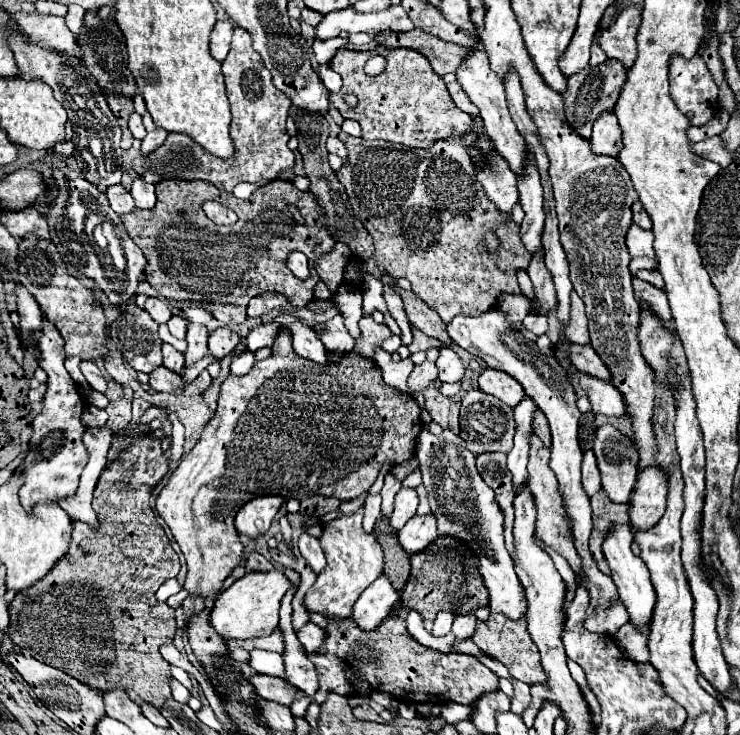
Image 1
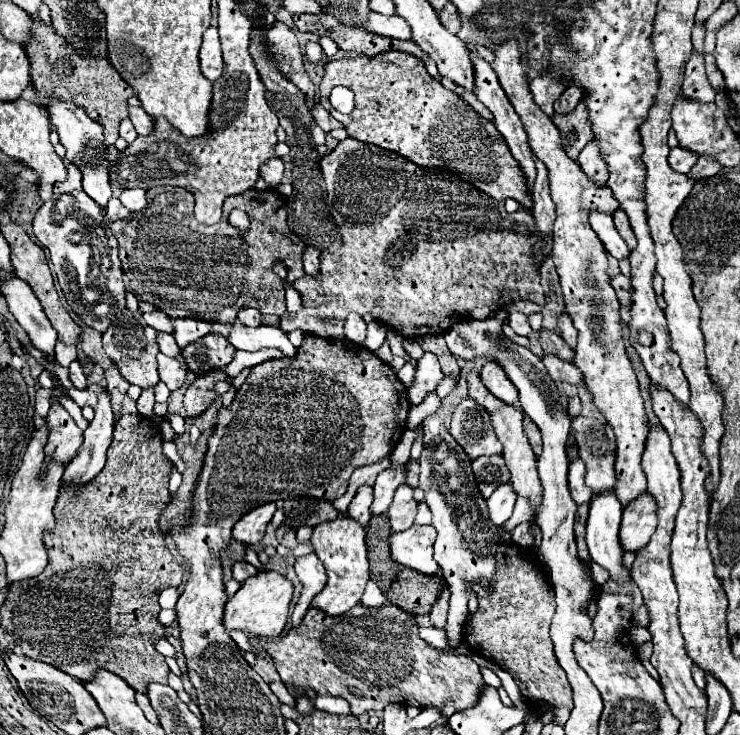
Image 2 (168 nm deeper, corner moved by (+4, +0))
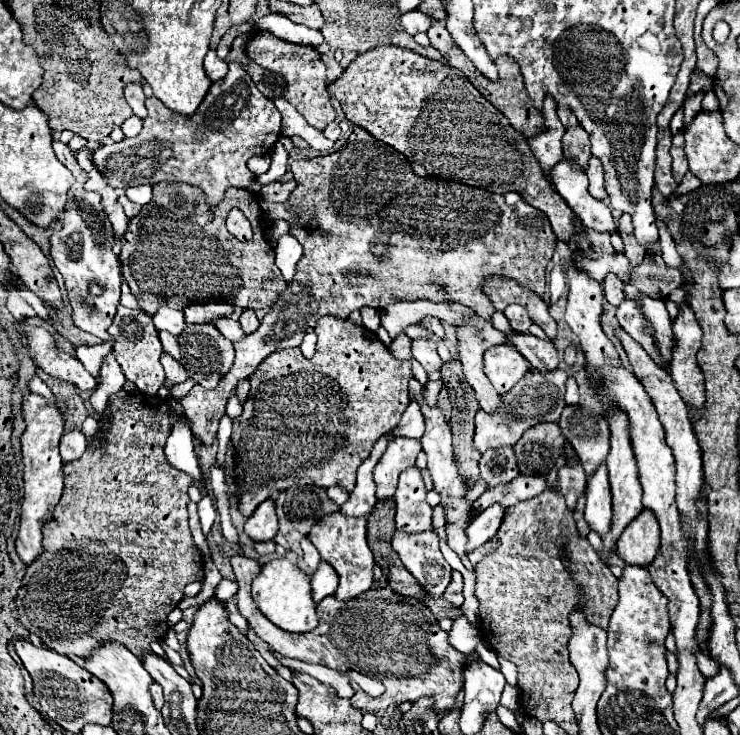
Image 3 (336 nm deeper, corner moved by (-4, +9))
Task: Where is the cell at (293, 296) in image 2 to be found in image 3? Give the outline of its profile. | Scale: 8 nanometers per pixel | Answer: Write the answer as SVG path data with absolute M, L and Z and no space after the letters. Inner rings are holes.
M289 232L289 234L285 234L285 236L281 236L281 238L277 240L275 254L277 254L275 264L279 266L283 278L285 278L287 282L291 282L293 276L295 276L295 266L291 266L291 260L299 260L299 258L303 256L303 246L301 246L299 240Z

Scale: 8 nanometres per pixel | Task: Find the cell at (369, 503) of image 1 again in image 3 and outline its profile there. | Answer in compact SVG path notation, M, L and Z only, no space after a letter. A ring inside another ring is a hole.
M389 438L377 440L371 456L359 466L357 472L357 486L351 492L349 500L341 506L341 512L345 516L365 516L373 510L377 498L375 498L375 486L373 486L373 468L381 458L381 450L385 450L389 444Z

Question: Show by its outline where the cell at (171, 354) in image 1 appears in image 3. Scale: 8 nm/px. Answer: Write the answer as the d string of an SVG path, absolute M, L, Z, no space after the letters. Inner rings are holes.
M163 354L163 356L161 356L161 364L163 364L163 368L165 368L167 382L171 382L171 384L179 384L179 382L185 382L185 380L189 378L189 374L187 374L185 368L181 366L181 362L177 362L173 356Z

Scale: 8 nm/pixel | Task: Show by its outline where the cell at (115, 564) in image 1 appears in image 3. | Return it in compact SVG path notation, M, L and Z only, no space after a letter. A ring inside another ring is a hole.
M127 394L123 398L113 398L113 402L109 404L111 410L111 430L109 430L109 438L105 442L105 446L87 446L85 454L73 462L65 462L63 466L63 476L65 476L65 502L59 502L53 510L53 518L43 526L43 546L45 552L41 554L41 558L37 558L37 562L31 562L27 566L27 572L21 580L21 588L17 590L17 612L19 612L19 622L23 628L27 628L31 634L39 636L41 642L49 648L55 650L57 654L65 654L65 656L77 656L77 658L87 658L89 652L93 652L95 648L99 648L101 644L105 644L107 640L119 642L123 644L131 654L135 654L141 662L147 654L155 654L151 650L151 642L155 640L163 640L167 630L169 630L169 612L179 604L179 600L183 598L183 588L189 582L195 580L203 580L203 556L201 552L195 548L191 532L189 532L189 524L187 524L187 502L189 502L189 494L187 488L193 482L193 478L177 468L173 468L167 462L165 456L165 440L171 434L171 422L169 422L169 402L161 400L157 396L147 396L147 394ZM113 478L125 478L125 482L133 482L133 486L137 486L137 494L141 494L141 502L93 502L93 498L97 498L97 490L101 490L101 486L113 486Z

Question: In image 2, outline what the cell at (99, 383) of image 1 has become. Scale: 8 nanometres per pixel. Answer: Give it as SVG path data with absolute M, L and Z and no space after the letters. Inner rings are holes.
M73 361L73 363L69 365L69 379L71 379L71 383L73 383L77 389L85 389L85 387L87 387L87 379L85 379L85 375L83 375L83 371L81 371L81 363L79 363L79 361Z

